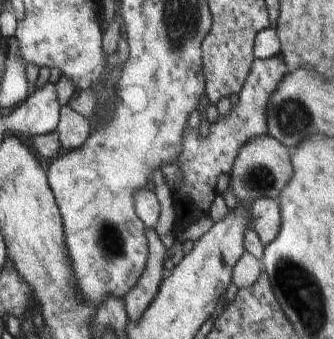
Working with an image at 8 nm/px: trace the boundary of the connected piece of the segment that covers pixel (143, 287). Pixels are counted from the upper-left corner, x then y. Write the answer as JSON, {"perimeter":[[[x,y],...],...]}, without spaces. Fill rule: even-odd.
{"perimeter":[[[146,230],[146,238],[148,238],[148,264],[146,270],[142,272],[140,280],[136,282],[136,286],[132,290],[128,290],[124,294],[124,308],[126,308],[126,316],[128,320],[140,320],[144,310],[148,308],[148,304],[154,300],[162,278],[162,268],[164,268],[164,254],[168,248],[162,246],[162,242],[158,240],[154,230]]]}

